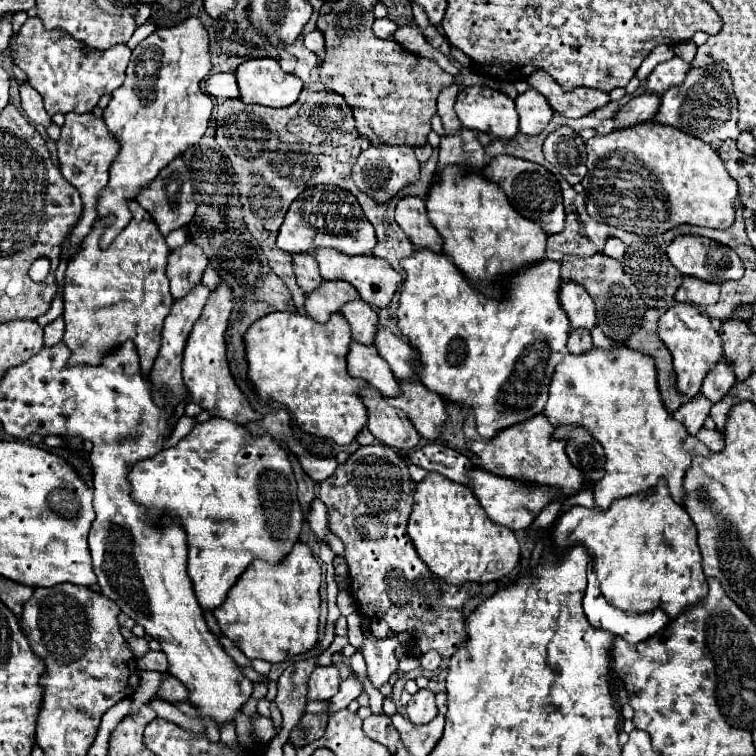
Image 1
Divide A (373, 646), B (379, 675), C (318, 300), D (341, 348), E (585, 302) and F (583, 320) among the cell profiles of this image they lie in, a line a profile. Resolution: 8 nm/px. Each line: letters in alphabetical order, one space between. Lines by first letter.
A B
C
D
E F

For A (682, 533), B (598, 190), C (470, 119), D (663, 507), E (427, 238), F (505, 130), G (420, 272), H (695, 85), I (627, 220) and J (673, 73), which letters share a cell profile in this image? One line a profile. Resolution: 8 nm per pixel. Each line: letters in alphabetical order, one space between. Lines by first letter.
A D
B I
C F
E
G
H
J

